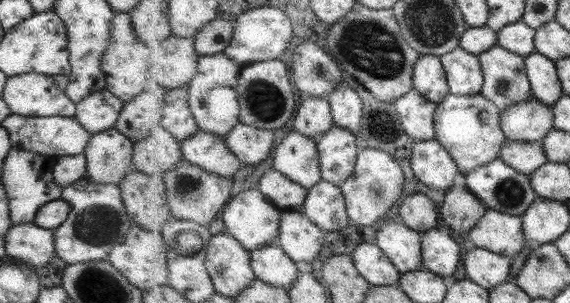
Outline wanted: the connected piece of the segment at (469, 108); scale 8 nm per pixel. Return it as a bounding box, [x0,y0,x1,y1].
[435,93,508,174]

